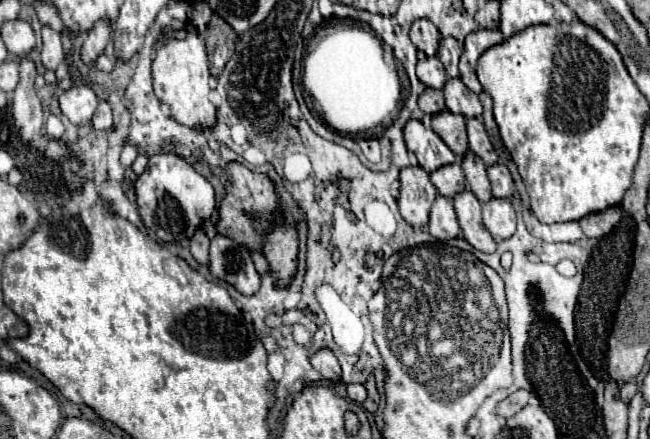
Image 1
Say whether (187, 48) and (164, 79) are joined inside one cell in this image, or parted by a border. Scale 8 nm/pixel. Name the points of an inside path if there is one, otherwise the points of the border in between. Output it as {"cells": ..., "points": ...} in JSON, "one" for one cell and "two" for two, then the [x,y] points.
{"cells":"one","points":[[181,67]]}

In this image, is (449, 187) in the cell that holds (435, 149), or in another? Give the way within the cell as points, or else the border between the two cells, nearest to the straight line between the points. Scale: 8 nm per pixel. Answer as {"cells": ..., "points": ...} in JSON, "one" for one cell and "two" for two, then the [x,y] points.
{"cells":"two","points":[[430,174],[434,173],[436,169],[444,167],[444,165],[451,165],[452,163],[455,163],[459,160]]}

